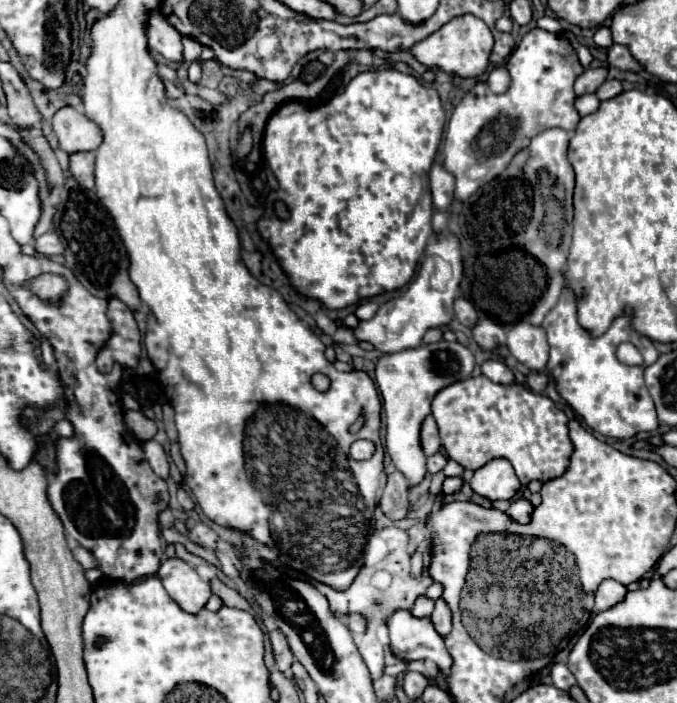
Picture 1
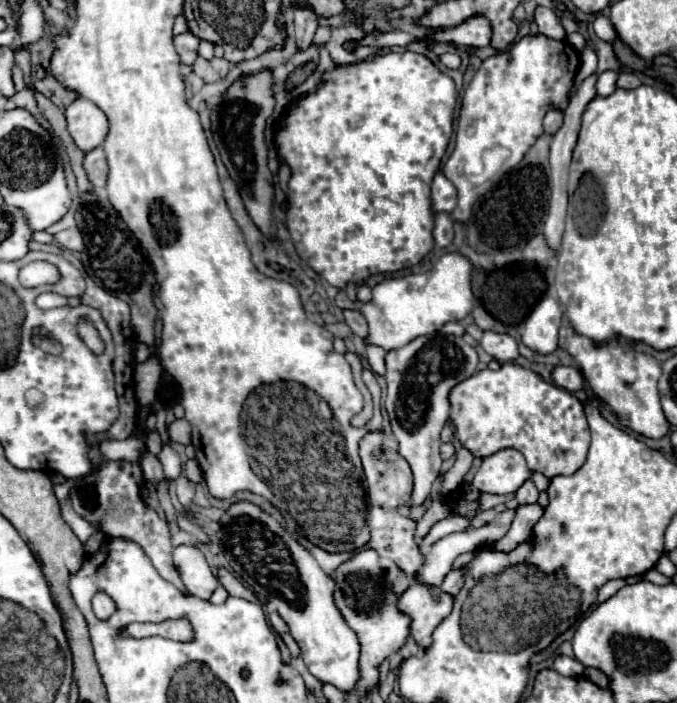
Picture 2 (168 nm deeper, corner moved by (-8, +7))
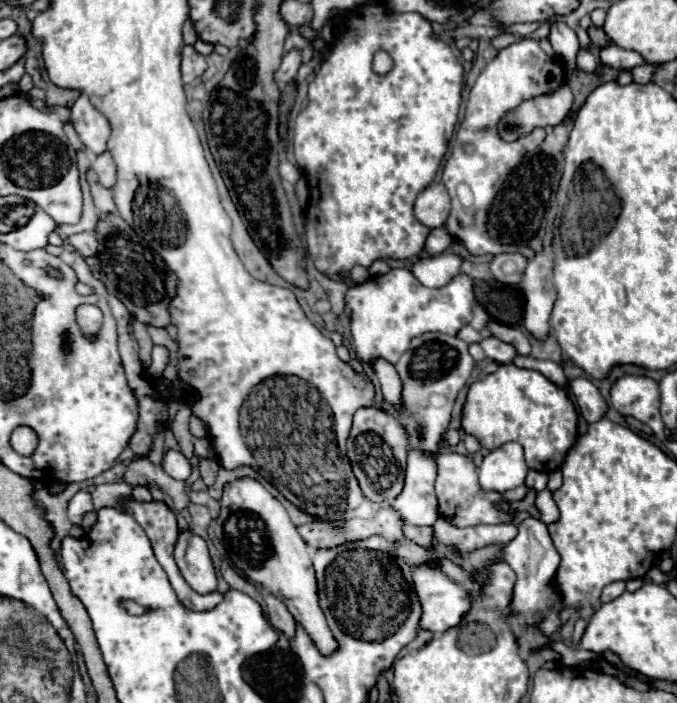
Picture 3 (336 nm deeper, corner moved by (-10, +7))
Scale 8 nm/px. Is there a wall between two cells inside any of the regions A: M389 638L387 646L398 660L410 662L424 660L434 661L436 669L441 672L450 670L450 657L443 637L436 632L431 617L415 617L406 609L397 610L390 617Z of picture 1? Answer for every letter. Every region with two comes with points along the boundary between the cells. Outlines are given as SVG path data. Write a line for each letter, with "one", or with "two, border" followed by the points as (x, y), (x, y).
A: one

